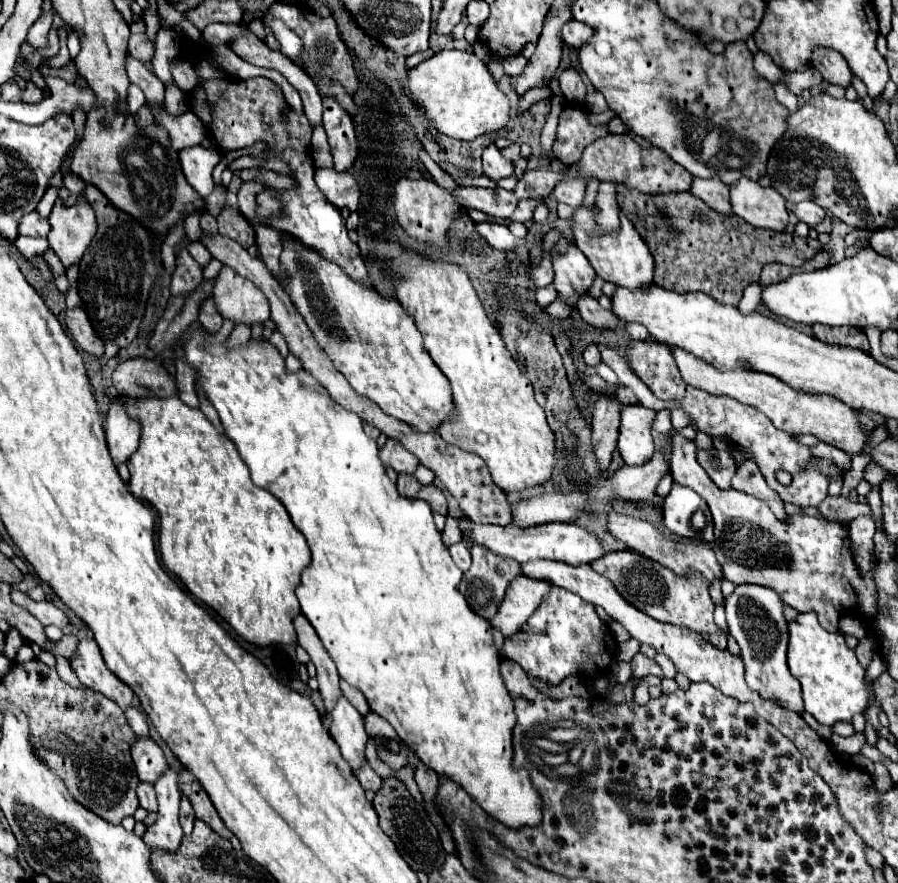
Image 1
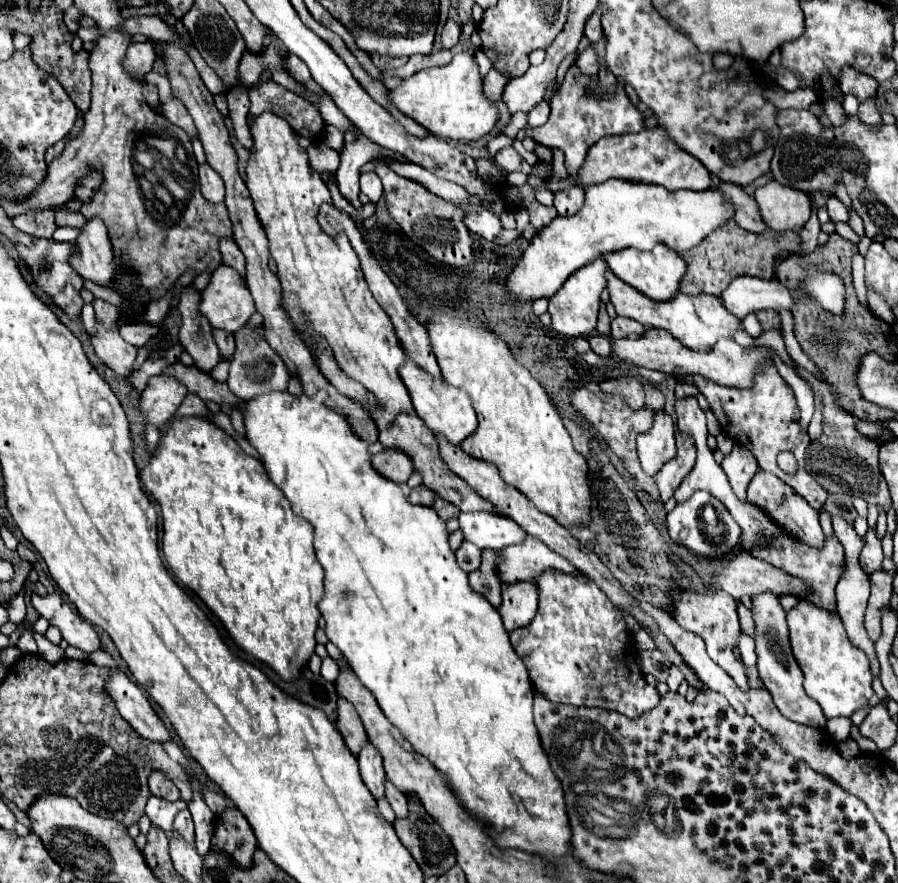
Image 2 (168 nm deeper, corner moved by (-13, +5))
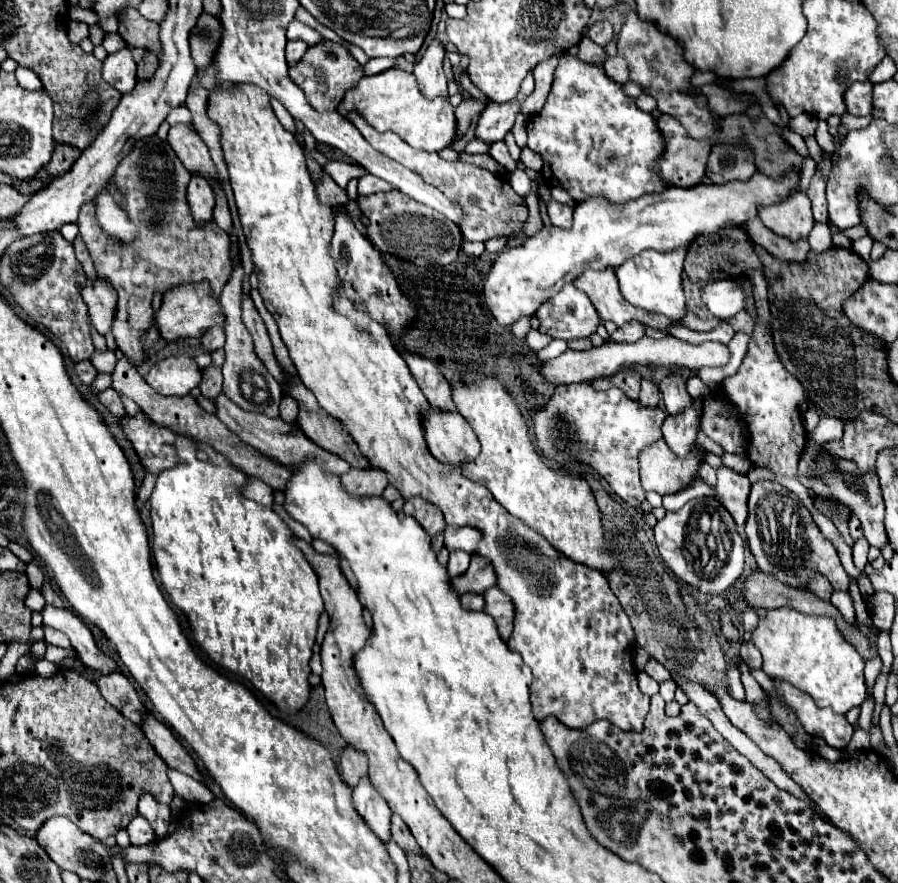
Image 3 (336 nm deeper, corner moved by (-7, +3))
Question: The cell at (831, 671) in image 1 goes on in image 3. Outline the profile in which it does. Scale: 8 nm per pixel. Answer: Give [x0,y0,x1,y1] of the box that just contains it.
[752,608,866,714]

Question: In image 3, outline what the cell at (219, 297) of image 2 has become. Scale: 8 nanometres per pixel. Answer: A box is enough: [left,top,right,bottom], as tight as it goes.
[156,282,226,340]

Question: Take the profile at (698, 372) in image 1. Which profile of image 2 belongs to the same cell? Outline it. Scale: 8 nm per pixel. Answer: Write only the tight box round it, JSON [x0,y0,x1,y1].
[610,328,772,388]

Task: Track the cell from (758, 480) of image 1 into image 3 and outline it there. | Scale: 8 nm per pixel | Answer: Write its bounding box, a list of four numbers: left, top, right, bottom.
[746,480,850,590]

